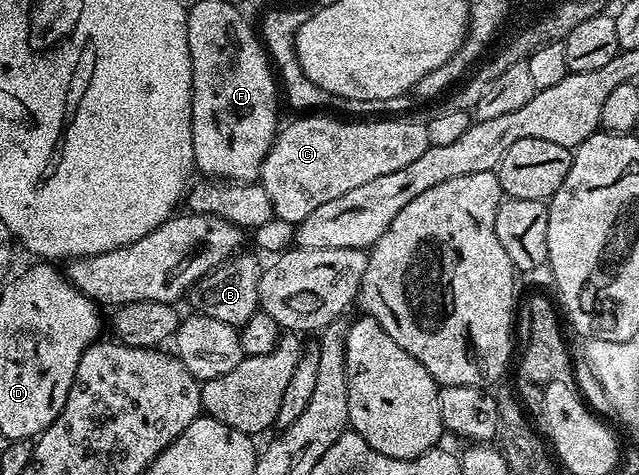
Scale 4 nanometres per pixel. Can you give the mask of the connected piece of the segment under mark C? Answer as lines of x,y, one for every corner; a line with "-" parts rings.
303,114
295,120
291,125
284,127
282,131
276,135
274,142
271,144
266,158
263,159
263,171
261,173
261,183
265,194
269,198
269,202
273,206
275,216
280,220
289,222
290,224
300,224
305,218
309,218
312,210
317,210
317,206
337,198
341,194
345,194
349,190
361,186
365,182
370,182
373,178
381,178
381,174
393,174
393,170
401,170
401,166
409,166
409,162
413,162
416,158
421,158
421,154
425,154
425,150
431,147
429,138
427,137
427,125
415,120
363,120
360,124
342,124
339,120
334,120
331,116
319,116
320,114

